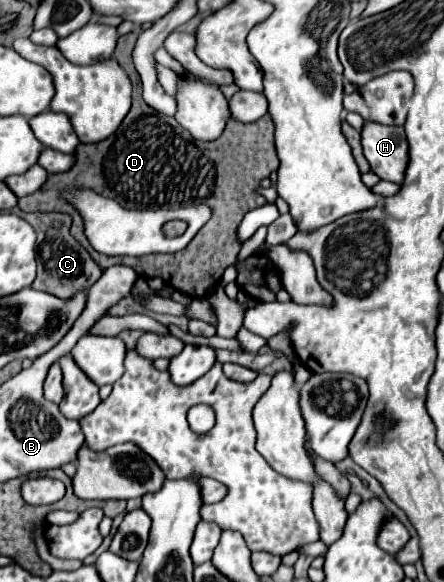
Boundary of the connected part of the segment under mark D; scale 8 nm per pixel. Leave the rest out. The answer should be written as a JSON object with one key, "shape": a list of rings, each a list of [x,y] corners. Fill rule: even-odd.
{"shape":[[[137,27],[133,33],[129,35],[123,35],[119,37],[117,41],[117,49],[115,49],[115,59],[119,61],[119,65],[127,71],[131,83],[133,83],[133,107],[131,111],[127,113],[127,117],[123,119],[121,127],[111,135],[107,137],[105,141],[99,141],[99,143],[91,143],[91,145],[79,145],[75,149],[75,163],[69,171],[65,173],[55,173],[55,175],[49,175],[45,185],[19,199],[19,209],[21,211],[41,211],[41,213],[51,213],[51,211],[63,211],[63,213],[69,213],[73,223],[71,223],[71,235],[91,253],[93,261],[105,271],[107,267],[111,265],[129,265],[133,267],[141,277],[163,277],[165,283],[171,283],[175,289],[187,293],[189,297],[207,297],[207,291],[213,289],[213,283],[217,283],[221,279],[221,273],[225,271],[225,267],[229,265],[235,265],[237,263],[237,253],[241,249],[239,241],[237,241],[237,227],[241,223],[241,219],[245,217],[245,213],[249,213],[251,209],[257,209],[261,205],[265,205],[265,197],[257,195],[255,189],[259,187],[259,181],[265,179],[267,175],[271,175],[277,167],[279,167],[279,159],[277,159],[277,151],[275,151],[275,139],[273,139],[273,131],[275,131],[275,125],[271,121],[269,115],[263,115],[259,121],[255,123],[239,123],[239,121],[233,121],[229,119],[227,127],[225,127],[225,133],[215,139],[215,141],[199,141],[199,139],[193,139],[191,133],[187,133],[181,125],[177,125],[177,121],[173,117],[167,117],[167,115],[161,115],[157,113],[155,109],[151,109],[143,99],[141,99],[141,85],[139,85],[139,75],[133,67],[133,59],[131,59],[131,53],[133,53],[133,47],[135,47],[135,41],[139,37],[141,29]],[[67,187],[87,187],[87,189],[93,189],[97,191],[99,195],[103,197],[111,197],[115,199],[119,205],[123,207],[131,207],[131,209],[143,209],[143,205],[183,205],[187,201],[199,201],[199,203],[205,203],[211,207],[211,219],[201,227],[201,233],[197,233],[197,237],[181,251],[175,253],[175,259],[173,255],[143,255],[143,257],[107,257],[107,255],[101,255],[97,253],[87,237],[83,235],[83,221],[79,217],[79,213],[67,205],[63,199],[61,199],[61,191],[67,189]]]}

